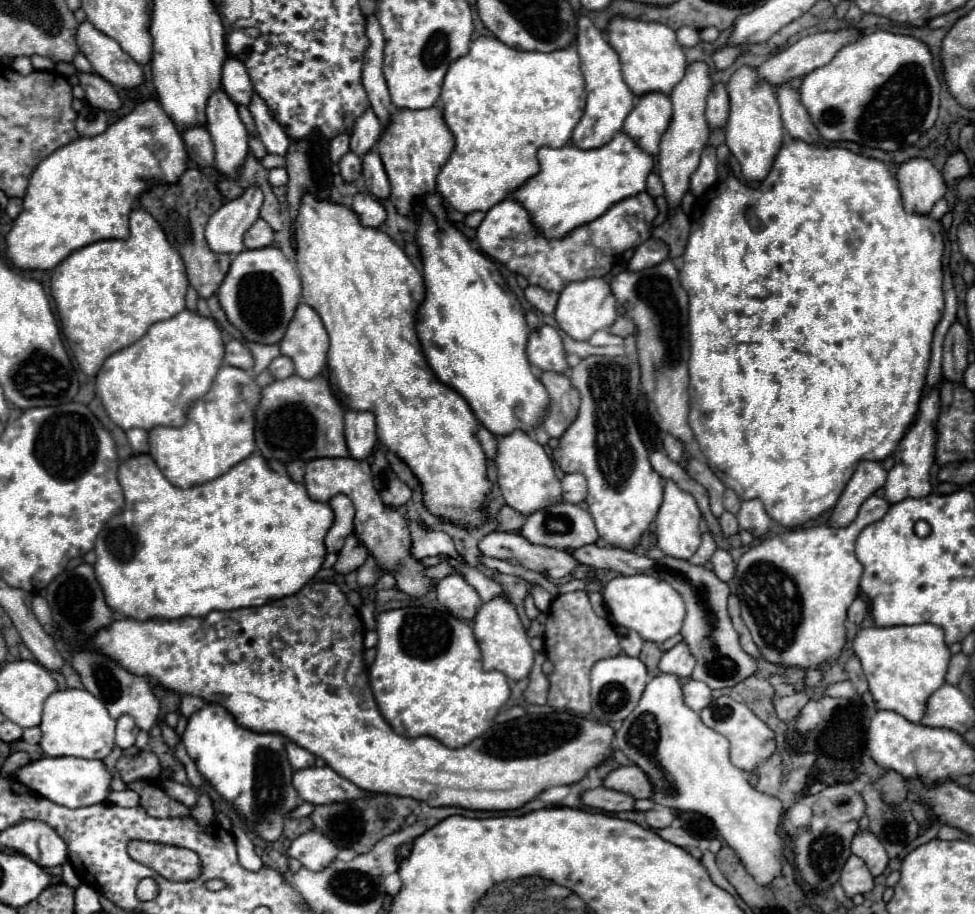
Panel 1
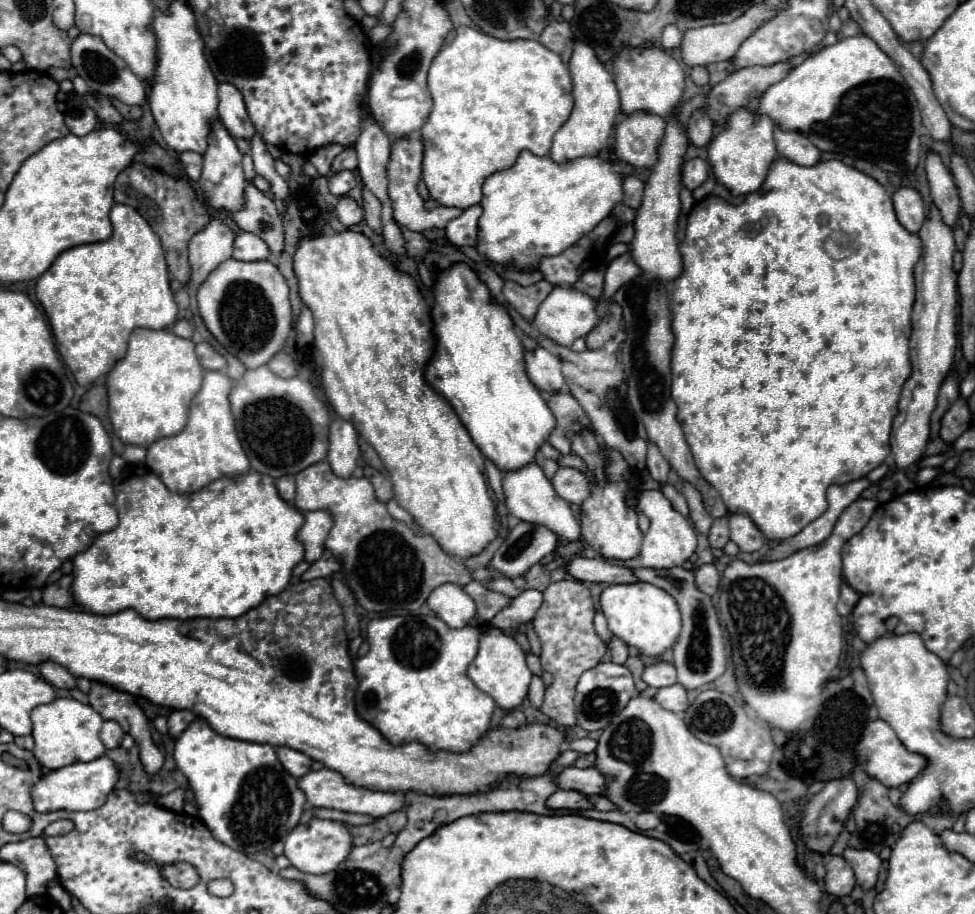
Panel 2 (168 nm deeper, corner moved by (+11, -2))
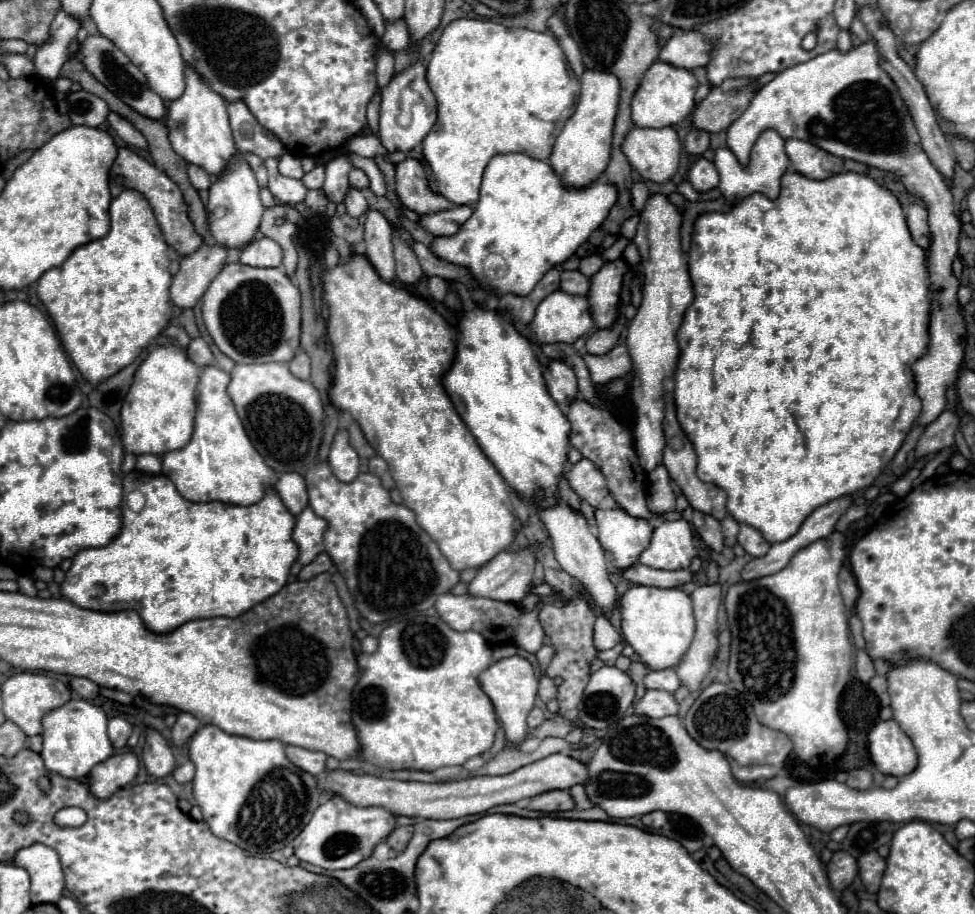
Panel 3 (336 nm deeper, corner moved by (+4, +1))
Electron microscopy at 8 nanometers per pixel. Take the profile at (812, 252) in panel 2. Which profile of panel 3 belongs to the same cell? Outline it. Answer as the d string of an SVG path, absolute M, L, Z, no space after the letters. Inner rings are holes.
M788 171L782 175L782 189L776 199L754 193L726 213L704 213L696 219L692 247L688 251L694 301L684 311L684 321L676 333L680 347L674 371L678 423L698 455L698 477L722 487L728 495L728 513L738 519L738 523L756 527L768 543L786 541L816 507L870 487L896 455L918 419L922 405L914 393L910 365L928 349L930 289L924 259L926 251L912 241L898 199L874 179L852 171L836 173L820 181Z

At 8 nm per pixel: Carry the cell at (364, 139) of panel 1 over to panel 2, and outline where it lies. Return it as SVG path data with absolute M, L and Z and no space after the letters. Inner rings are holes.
M349 146L349 148L345 148L345 150L333 160L331 170L329 170L329 178L335 176L335 174L341 172L341 170L355 170L355 168L357 168L357 154L355 154L355 148Z

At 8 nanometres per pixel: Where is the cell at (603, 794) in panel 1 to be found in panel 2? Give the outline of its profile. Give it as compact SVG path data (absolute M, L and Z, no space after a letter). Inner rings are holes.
M555 790L547 802L545 802L547 808L553 808L553 810L585 810L585 808L593 808L591 802L575 792L575 790Z

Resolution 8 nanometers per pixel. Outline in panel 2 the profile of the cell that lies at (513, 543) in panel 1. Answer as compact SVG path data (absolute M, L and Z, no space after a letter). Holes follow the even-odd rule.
M575 558L567 564L567 572L581 582L603 582L603 584L633 584L639 578L625 566L605 562L601 558Z

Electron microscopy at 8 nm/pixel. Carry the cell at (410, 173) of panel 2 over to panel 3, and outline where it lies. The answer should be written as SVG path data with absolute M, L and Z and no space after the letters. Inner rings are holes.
M404 159L396 165L396 193L400 201L418 215L432 215L438 211L446 211L452 207L442 195L436 195L428 187L428 179L424 175L422 163L418 159Z

